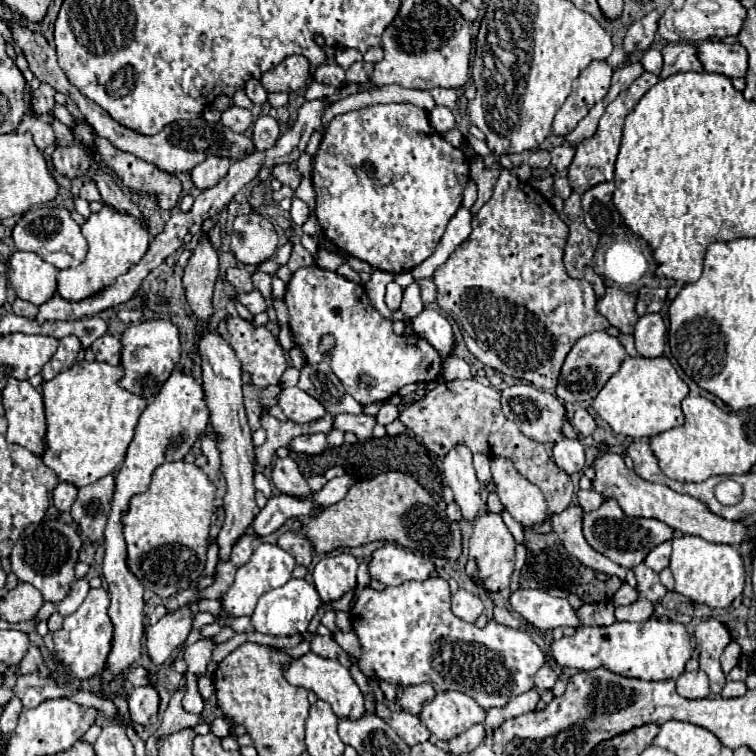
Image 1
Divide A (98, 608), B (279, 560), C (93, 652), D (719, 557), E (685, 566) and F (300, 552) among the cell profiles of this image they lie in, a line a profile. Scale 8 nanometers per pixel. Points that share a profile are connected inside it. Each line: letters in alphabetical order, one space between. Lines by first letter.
A C
B
D E
F

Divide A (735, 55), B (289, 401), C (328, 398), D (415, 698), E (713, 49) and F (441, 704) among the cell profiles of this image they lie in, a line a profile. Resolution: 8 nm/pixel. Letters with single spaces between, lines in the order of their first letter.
A E
B
C
D
F

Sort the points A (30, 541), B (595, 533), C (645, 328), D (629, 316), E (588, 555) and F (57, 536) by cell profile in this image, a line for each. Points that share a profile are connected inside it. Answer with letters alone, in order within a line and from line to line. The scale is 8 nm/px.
A F
B
C
D
E

